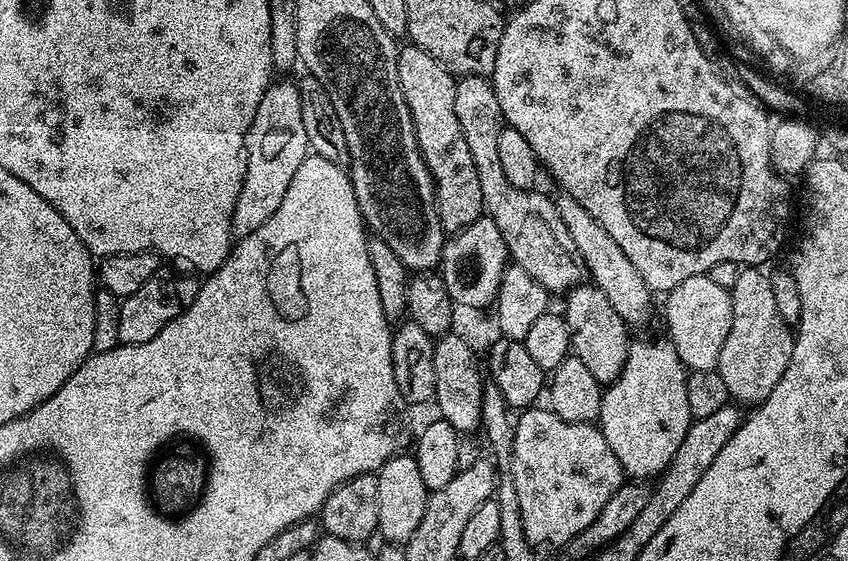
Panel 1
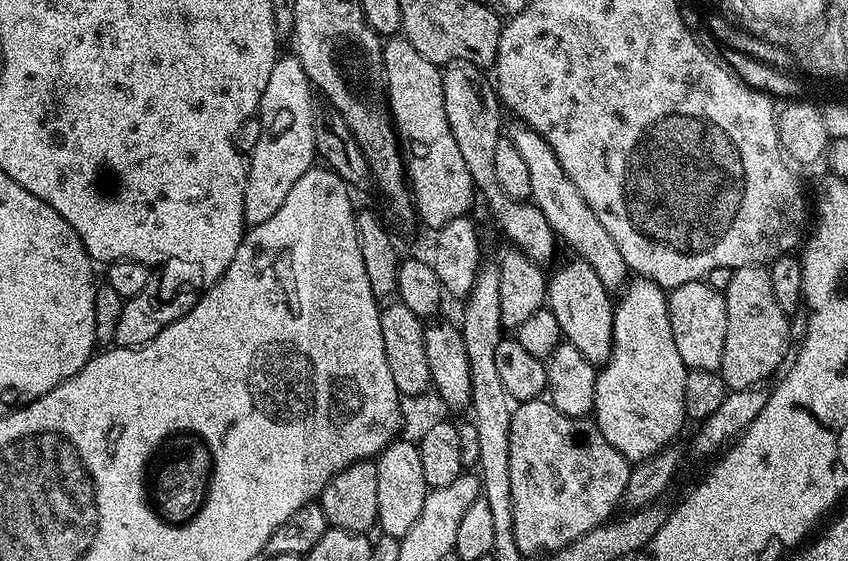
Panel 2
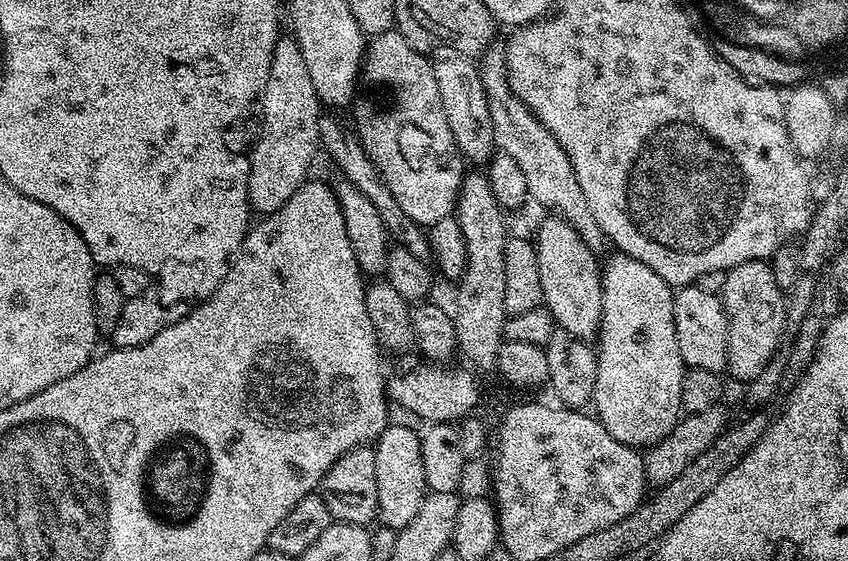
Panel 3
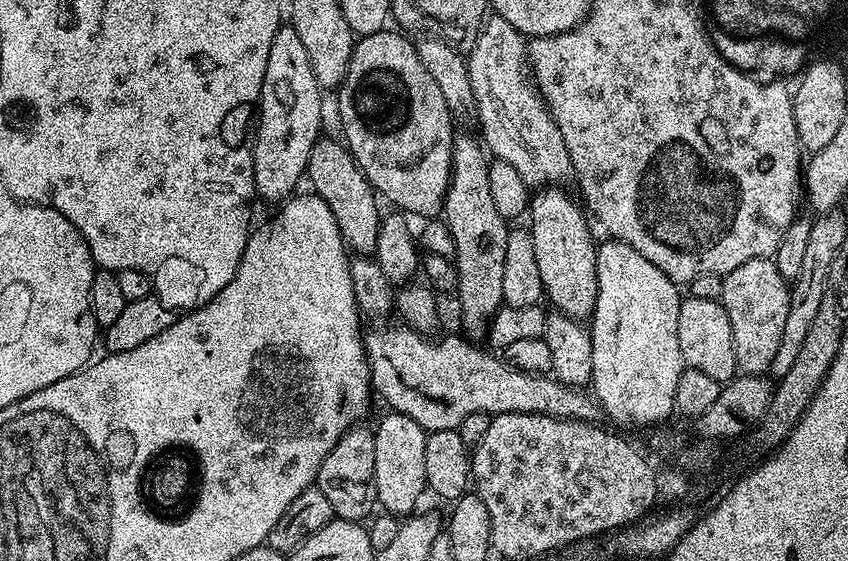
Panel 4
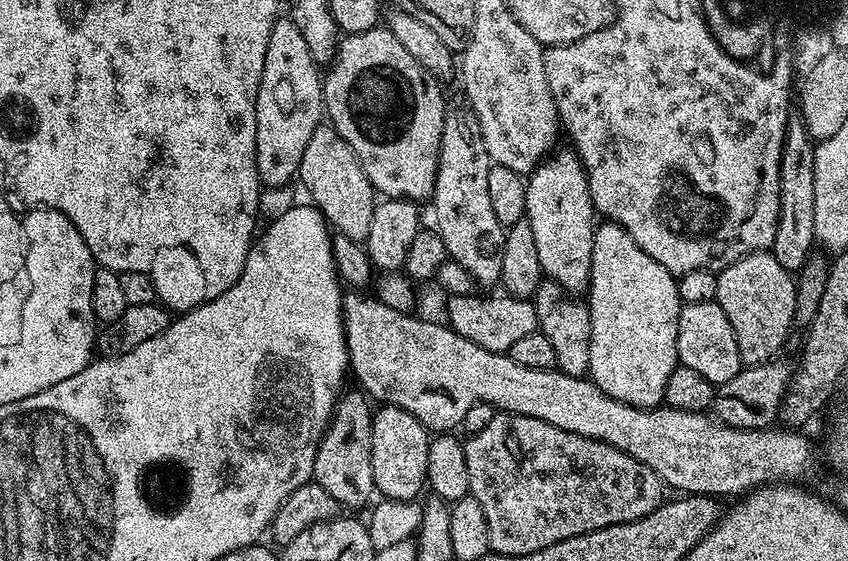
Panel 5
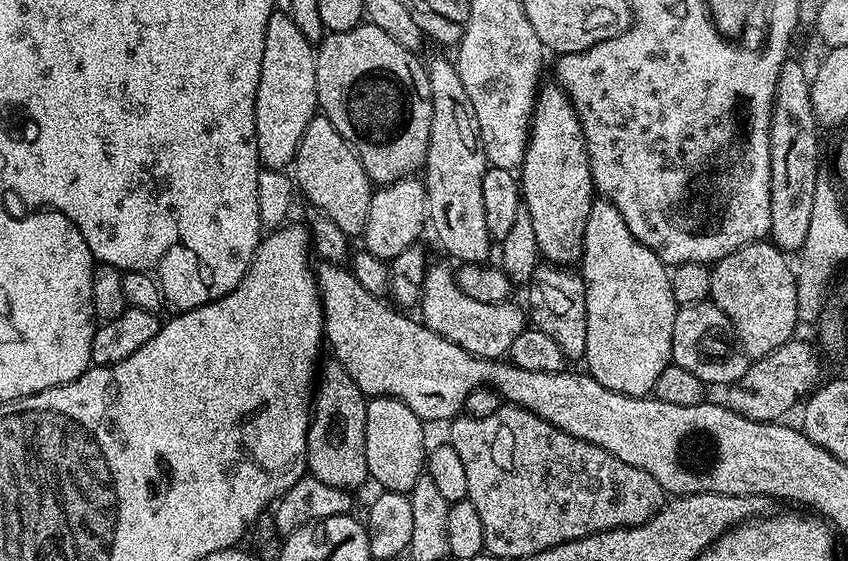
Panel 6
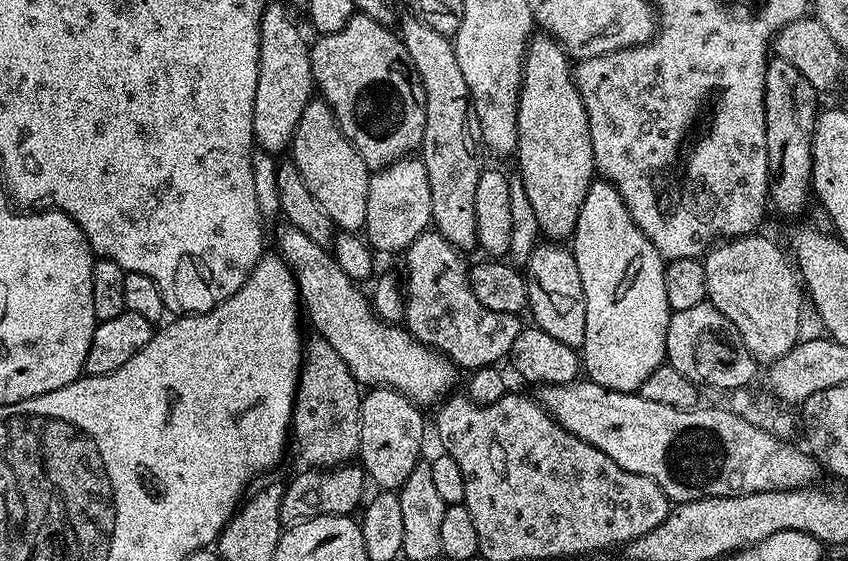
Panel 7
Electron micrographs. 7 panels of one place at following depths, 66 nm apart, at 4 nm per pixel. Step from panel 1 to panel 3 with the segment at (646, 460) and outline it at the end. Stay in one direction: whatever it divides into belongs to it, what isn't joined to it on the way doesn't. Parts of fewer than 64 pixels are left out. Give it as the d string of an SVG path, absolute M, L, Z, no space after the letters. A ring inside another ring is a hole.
M612 254L608 264L606 260L602 268L602 283L604 285L602 322L598 333L598 351L596 354L598 378L596 379L596 389L592 395L594 405L596 404L594 415L602 426L606 426L610 438L618 438L618 442L637 450L647 450L662 438L666 438L666 434L670 434L670 430L674 430L674 426L682 419L680 403L682 402L682 378L686 365L682 354L678 350L678 334L674 330L674 288L673 285L667 284L662 278L658 278L658 274L654 274L654 270L650 270L650 266L638 262L638 258L630 258L623 254Z

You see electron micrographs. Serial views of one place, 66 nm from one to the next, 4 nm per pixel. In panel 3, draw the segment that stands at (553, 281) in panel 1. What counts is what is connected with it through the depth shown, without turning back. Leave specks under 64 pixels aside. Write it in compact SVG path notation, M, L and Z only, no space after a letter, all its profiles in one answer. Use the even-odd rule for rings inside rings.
M440 54L432 60L432 69L446 109L446 122L450 122L450 134L454 134L461 156L469 165L487 165L494 155L494 122L490 120L490 102L486 102L479 67L469 57Z

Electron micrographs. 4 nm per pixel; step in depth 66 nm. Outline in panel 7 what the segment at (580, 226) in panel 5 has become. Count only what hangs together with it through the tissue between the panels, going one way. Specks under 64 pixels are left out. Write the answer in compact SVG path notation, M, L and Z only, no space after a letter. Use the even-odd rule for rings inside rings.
M547 34L533 35L528 42L528 53L524 56L524 81L520 83L516 125L518 138L514 160L520 163L518 174L522 178L522 186L526 186L526 196L530 198L534 218L538 218L541 233L549 241L567 241L576 228L578 210L582 210L582 202L586 202L586 194L597 175L597 170L590 142L586 106L582 106L582 98L576 89L573 61L561 48L560 43Z

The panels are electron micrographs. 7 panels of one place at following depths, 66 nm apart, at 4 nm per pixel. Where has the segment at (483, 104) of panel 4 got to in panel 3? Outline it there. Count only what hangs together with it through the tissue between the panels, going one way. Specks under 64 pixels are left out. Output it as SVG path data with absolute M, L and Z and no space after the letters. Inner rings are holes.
M500 46L489 48L483 56L479 57L478 67L482 86L486 90L486 102L490 102L490 120L494 122L495 147L501 152L510 154L510 158L514 158L514 162L518 162L518 167L522 169L522 175L526 178L528 195L533 201L537 200L542 207L548 208L544 210L559 216L570 226L574 226L574 230L580 232L582 242L586 242L586 246L590 246L592 252L603 253L603 248L606 248L604 231L602 226L598 226L594 213L590 211L590 205L586 203L586 194L582 194L582 186L578 186L578 178L574 174L574 166L570 166L570 158L566 158L566 150L562 150L562 146L558 146L558 138L554 138L554 134L550 134L550 130L546 130L546 126L542 126L542 122L538 122L538 118L528 109L526 102L522 102L522 98L518 98L518 94L514 94L514 90L510 90L508 63L504 48Z

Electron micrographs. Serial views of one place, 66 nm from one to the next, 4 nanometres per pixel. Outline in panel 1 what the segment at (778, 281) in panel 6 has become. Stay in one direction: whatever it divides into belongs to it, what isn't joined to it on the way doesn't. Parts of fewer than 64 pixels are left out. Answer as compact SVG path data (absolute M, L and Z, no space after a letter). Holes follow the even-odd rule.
M756 266L745 267L738 274L738 282L734 282L730 291L732 294L730 334L726 334L726 342L722 342L722 354L718 354L715 371L720 373L722 382L726 382L729 397L737 405L759 406L764 403L770 390L774 390L774 386L778 386L782 374L786 374L786 370L790 366L794 332L784 321L782 314L778 314L778 306L774 303L774 294L770 290L770 275L767 271L764 272Z

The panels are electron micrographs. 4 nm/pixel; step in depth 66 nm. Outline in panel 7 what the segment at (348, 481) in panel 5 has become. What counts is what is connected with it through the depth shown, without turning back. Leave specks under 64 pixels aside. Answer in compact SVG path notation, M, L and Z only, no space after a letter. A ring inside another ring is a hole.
M312 334L304 345L302 363L300 365L300 384L296 387L296 401L292 407L291 435L294 444L300 447L300 456L307 467L312 470L338 468L357 459L360 450L360 402L361 385L357 384L354 374L342 362L338 350L326 342L326 338Z

